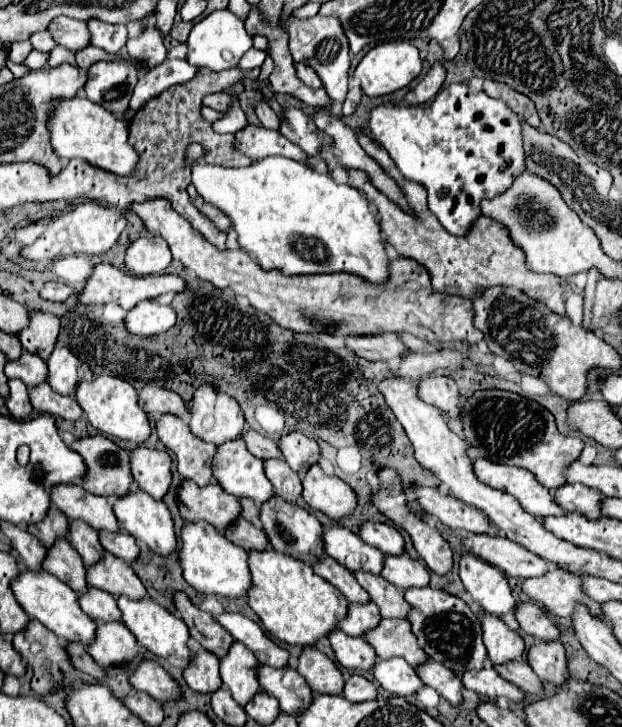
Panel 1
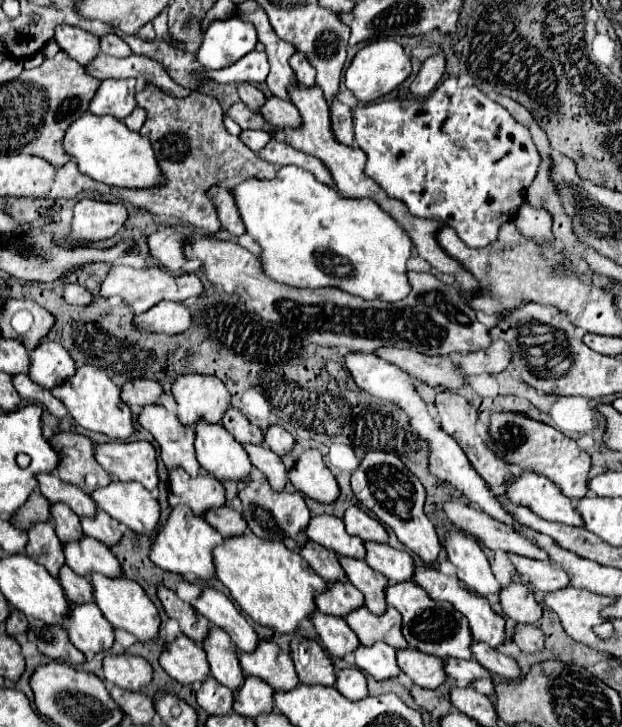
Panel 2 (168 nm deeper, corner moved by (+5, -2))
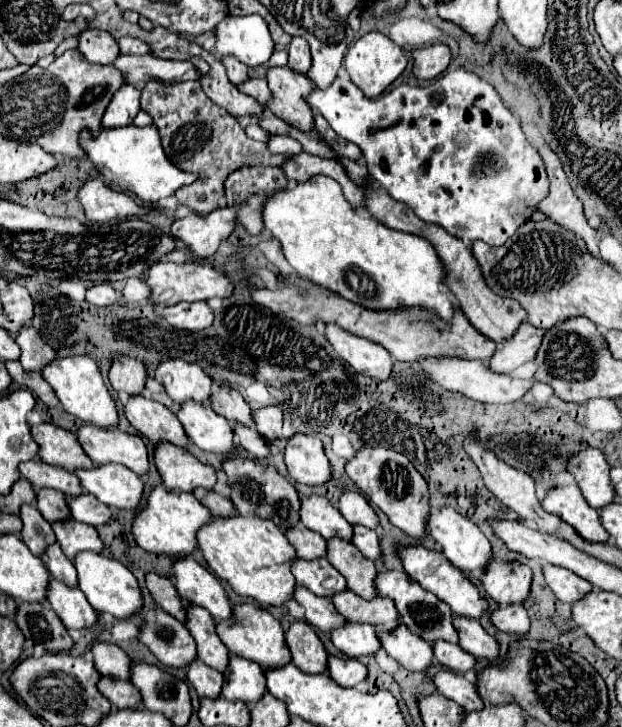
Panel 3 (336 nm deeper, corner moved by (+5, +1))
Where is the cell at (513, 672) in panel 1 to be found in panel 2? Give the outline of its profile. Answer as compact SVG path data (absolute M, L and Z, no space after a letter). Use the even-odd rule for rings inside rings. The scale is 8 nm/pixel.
M475 642L471 644L471 652L473 652L473 658L483 666L487 668L491 674L499 674L507 680L515 680L519 678L519 666L513 658L505 656L503 652L499 652L497 648L491 648L483 642Z

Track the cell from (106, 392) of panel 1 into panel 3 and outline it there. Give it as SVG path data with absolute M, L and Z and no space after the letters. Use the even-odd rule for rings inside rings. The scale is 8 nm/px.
M75 355L75 357L55 359L55 363L49 363L41 375L53 387L53 391L57 393L57 397L67 413L79 417L81 421L85 421L89 425L103 427L103 429L111 429L119 423L117 405L115 405L113 397L109 395L105 381L101 377L101 371L91 357Z

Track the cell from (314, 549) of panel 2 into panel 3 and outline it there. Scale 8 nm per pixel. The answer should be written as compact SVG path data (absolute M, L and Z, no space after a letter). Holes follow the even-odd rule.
M297 525L291 531L287 531L287 539L295 547L299 559L323 559L323 557L327 557L327 541L319 533L309 531L303 525Z

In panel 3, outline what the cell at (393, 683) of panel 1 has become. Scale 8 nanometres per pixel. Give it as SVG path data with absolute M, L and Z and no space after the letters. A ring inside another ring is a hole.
M347 623L339 631L331 633L331 641L341 653L345 653L347 657L353 657L353 659L375 655L381 649L381 641L375 633L375 627L371 627L367 623L363 623L363 625Z

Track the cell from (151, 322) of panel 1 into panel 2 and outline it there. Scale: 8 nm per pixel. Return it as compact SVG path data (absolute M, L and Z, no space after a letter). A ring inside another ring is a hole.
M159 302L147 312L135 318L135 326L149 332L163 332L163 334L181 334L183 330L191 328L191 312L179 302Z

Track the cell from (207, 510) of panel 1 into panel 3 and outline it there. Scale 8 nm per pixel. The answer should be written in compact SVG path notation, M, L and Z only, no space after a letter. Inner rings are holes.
M159 443L155 447L155 465L161 473L163 485L169 491L195 491L197 487L203 487L211 491L217 483L215 469L209 465L203 465L197 461L191 453L171 445L171 443Z

